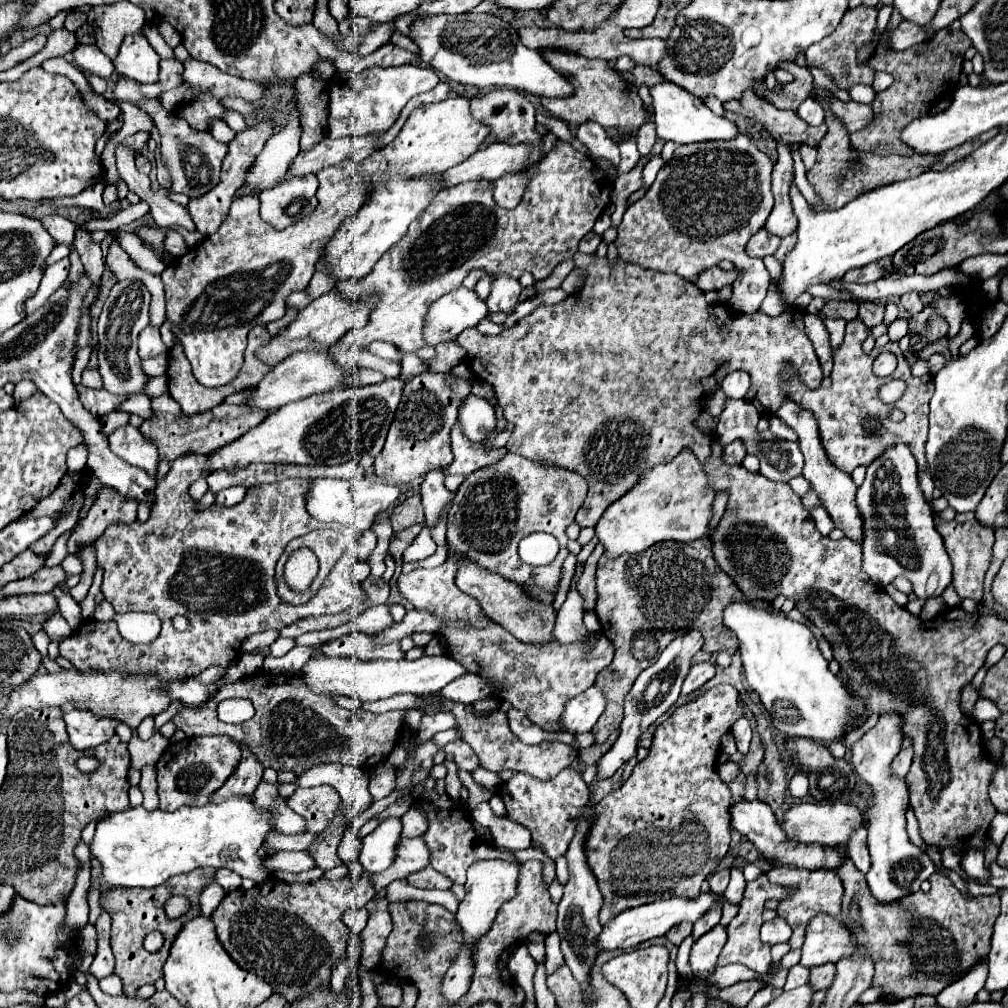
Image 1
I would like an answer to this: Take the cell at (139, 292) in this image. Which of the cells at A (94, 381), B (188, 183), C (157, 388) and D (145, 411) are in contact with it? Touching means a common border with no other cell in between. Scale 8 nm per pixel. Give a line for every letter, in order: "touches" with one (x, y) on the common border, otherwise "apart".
A: touches (101, 378)
B: apart
C: touches (144, 384)
D: touches (134, 395)

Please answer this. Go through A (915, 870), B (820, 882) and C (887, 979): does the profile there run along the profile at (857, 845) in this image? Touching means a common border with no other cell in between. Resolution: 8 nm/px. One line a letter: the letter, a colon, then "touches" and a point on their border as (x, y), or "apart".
A: touches (867, 849)
B: apart
C: touches (854, 864)

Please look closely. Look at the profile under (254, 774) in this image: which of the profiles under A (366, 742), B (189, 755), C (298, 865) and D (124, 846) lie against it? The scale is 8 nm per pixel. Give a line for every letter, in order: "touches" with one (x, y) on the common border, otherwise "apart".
A: touches (254, 755)
B: touches (229, 775)
C: apart
D: touches (229, 797)

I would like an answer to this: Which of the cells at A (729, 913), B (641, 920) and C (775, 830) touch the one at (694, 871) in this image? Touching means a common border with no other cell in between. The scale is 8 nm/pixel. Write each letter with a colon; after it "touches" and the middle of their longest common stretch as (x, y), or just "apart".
A: apart
B: touches (652, 902)
C: touches (728, 815)

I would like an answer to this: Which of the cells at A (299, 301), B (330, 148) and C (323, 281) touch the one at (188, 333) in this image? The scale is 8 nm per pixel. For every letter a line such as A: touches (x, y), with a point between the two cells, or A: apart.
A: touches (290, 294)
B: touches (348, 161)
C: touches (313, 274)

